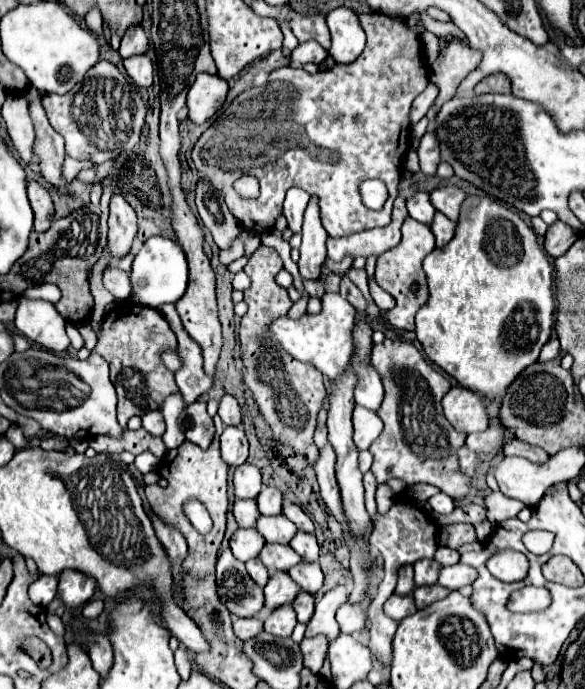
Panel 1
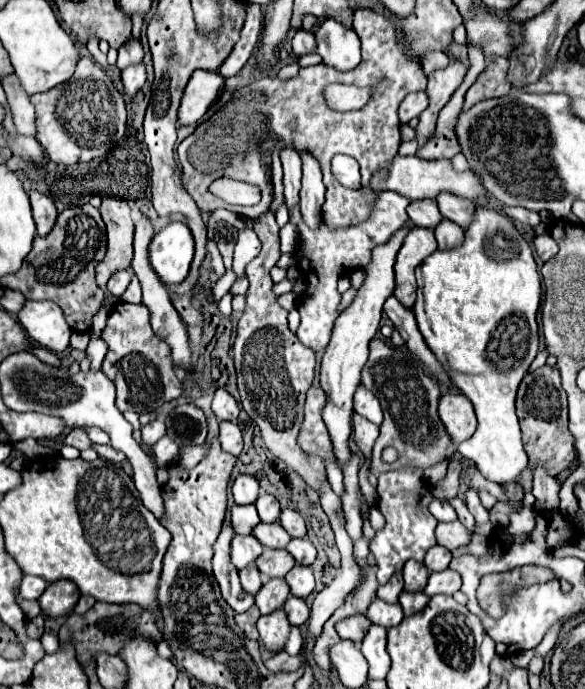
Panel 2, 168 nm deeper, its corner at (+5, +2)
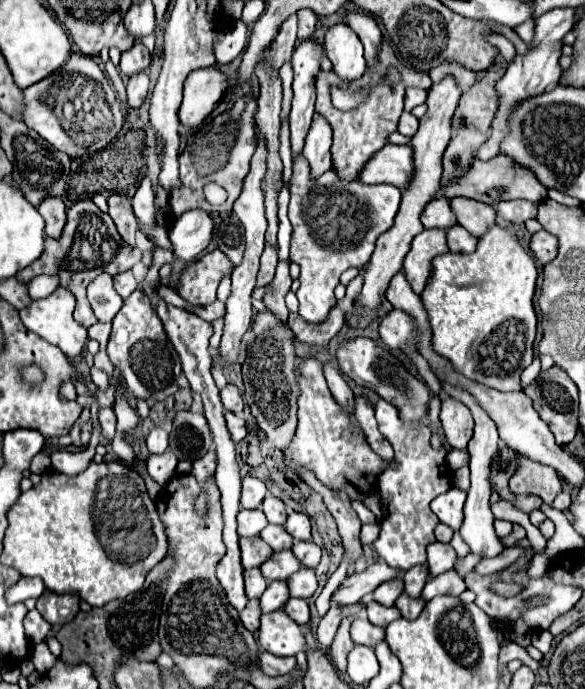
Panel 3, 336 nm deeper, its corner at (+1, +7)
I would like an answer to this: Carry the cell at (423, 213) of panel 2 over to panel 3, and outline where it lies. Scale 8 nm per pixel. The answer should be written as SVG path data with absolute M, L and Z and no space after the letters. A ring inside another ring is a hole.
M443 196L431 200L431 204L423 210L421 222L423 222L425 228L441 228L441 230L447 230L447 228L457 224L455 214L451 212L449 200L443 198Z

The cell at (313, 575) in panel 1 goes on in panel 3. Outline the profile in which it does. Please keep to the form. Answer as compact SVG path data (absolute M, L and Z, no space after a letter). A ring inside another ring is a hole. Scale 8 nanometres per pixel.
M299 568L299 572L295 572L295 576L291 576L291 580L287 580L289 592L293 598L311 598L317 590L317 578L315 578L315 570L311 568Z

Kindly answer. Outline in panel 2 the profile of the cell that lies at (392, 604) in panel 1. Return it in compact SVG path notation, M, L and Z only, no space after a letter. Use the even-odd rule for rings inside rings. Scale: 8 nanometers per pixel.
M373 599L373 603L369 605L369 611L367 611L367 617L371 619L371 623L393 627L393 625L401 623L403 609L399 603L387 603L383 599Z

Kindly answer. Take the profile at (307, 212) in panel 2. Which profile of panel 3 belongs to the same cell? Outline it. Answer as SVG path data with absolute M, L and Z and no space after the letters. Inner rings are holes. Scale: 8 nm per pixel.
M315 112L311 128L307 132L305 148L303 148L303 156L309 160L313 176L321 176L333 166L331 164L331 138L333 138L333 130L327 118Z

